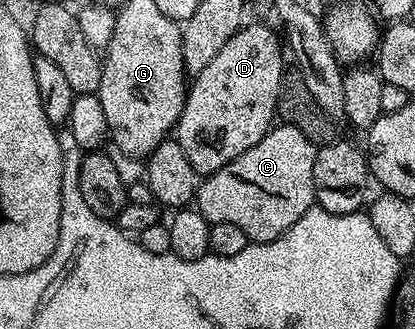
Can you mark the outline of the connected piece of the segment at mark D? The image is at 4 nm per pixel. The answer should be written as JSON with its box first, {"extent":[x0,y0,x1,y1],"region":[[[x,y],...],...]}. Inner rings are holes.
{"extent":[173,22,285,175],"region":[[[259,22],[252,26],[243,24],[217,56],[190,79],[173,138],[181,144],[189,164],[199,175],[225,168],[229,160],[237,160],[241,152],[253,148],[272,129],[277,118],[279,88],[285,77],[283,50],[280,35],[278,38],[269,27]]]}

